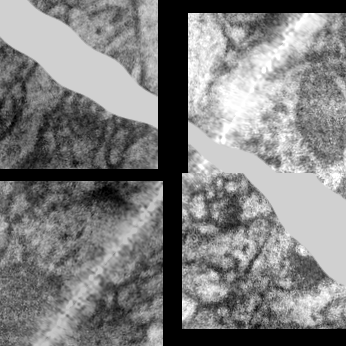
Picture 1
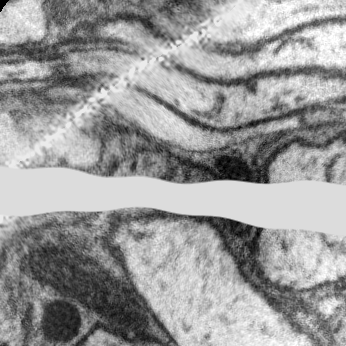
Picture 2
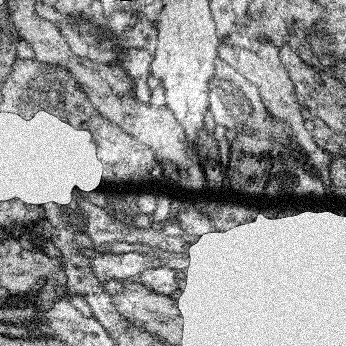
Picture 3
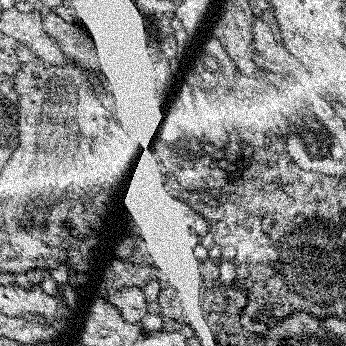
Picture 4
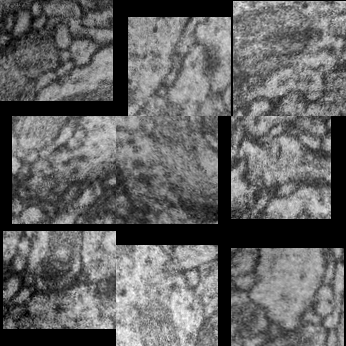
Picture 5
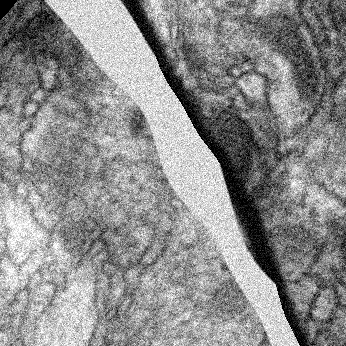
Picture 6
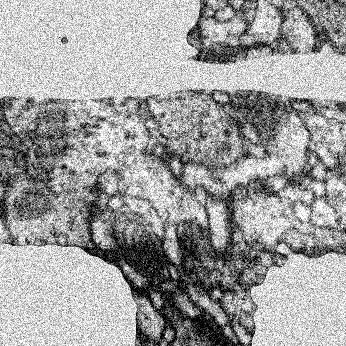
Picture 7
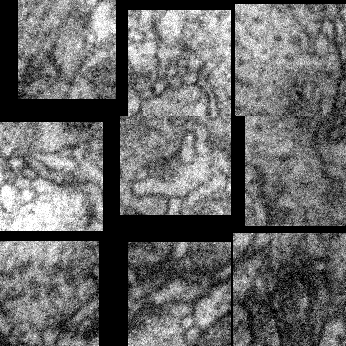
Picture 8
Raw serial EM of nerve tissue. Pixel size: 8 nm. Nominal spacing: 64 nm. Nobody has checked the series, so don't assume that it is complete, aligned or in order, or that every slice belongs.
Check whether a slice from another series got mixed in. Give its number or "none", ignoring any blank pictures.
2

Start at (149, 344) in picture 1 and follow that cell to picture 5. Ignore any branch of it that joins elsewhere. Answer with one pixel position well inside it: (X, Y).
(81, 50)

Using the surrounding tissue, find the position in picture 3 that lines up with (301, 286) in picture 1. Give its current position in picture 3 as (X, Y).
(36, 251)

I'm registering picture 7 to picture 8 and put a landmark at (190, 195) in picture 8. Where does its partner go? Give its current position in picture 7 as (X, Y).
(155, 215)

